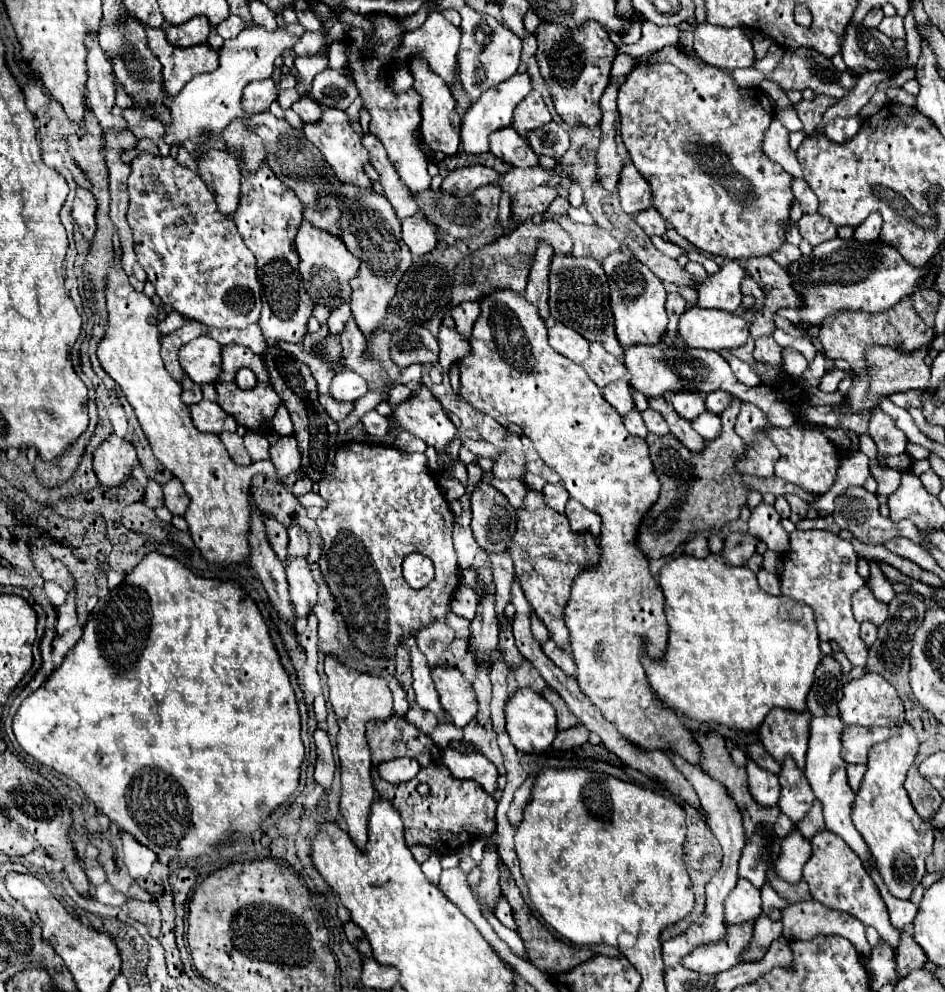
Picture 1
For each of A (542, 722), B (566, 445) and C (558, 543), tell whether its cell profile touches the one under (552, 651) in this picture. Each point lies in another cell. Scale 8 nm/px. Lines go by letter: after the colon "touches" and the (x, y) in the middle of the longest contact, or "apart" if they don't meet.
A: apart
B: touches (574, 662)
C: touches (559, 646)

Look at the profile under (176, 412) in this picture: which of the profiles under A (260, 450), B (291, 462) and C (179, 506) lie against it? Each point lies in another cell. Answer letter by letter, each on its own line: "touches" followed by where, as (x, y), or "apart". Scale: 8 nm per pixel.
A: touches (261, 460)
B: touches (275, 468)
C: touches (183, 491)

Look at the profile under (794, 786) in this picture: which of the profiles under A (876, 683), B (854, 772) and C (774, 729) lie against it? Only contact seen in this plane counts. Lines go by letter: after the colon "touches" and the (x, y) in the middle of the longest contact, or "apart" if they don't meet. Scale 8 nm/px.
A: apart
B: apart
C: touches (794, 760)

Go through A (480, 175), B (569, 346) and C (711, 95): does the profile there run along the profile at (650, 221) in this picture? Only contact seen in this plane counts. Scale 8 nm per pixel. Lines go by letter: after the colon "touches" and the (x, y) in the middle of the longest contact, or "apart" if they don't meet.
A: apart
B: apart
C: touches (660, 213)

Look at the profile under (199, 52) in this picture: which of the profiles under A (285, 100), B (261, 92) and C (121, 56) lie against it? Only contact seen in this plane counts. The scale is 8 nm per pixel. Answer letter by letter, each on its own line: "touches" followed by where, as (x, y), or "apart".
A: apart
B: apart
C: touches (157, 59)

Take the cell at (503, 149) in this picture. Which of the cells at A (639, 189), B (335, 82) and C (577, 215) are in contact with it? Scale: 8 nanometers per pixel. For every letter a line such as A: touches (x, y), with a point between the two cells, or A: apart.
A: apart
B: apart
C: apart

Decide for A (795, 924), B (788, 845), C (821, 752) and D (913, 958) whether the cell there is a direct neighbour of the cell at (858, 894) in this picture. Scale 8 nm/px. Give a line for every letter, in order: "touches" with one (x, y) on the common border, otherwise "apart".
A: touches (839, 910)
B: touches (807, 860)
C: touches (845, 843)
D: touches (899, 939)

